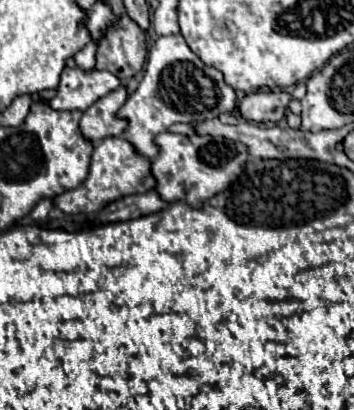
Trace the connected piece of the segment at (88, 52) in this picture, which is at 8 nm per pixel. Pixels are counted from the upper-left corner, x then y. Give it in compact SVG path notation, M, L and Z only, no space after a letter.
M88 42L76 56L74 56L74 60L76 60L76 66L80 66L80 68L84 68L84 70L92 70L94 68L94 54L96 54L96 44L94 42Z

